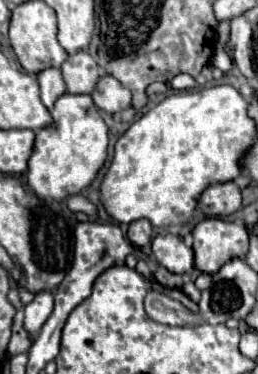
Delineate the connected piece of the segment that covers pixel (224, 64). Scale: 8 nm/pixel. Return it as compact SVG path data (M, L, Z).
M215 51L211 63L214 67L217 67L222 72L228 72L233 65L233 61L226 51Z

